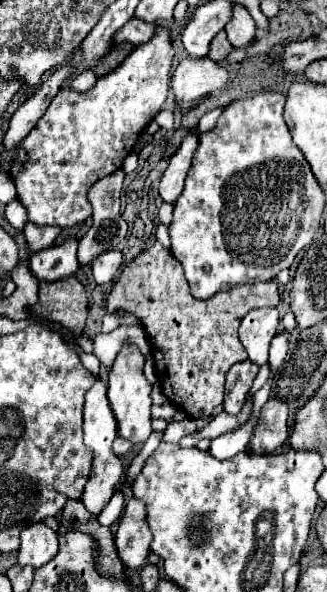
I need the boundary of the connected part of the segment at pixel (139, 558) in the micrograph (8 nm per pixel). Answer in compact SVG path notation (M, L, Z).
M130 498L116 530L116 550L122 564L132 570L142 568L150 554L150 542L152 532L146 524L144 502Z

